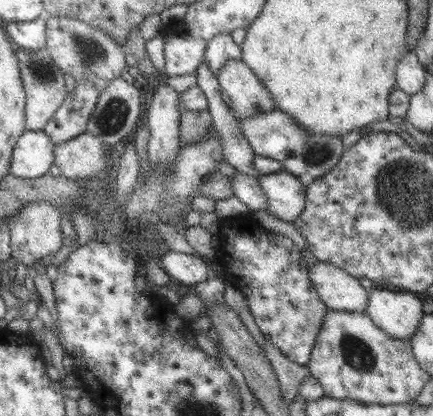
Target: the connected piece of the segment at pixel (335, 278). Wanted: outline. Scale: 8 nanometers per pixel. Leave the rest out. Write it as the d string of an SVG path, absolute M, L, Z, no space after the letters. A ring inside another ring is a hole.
M316 261L308 264L309 280L319 300L328 310L364 312L368 292L358 278L348 275L342 268Z

